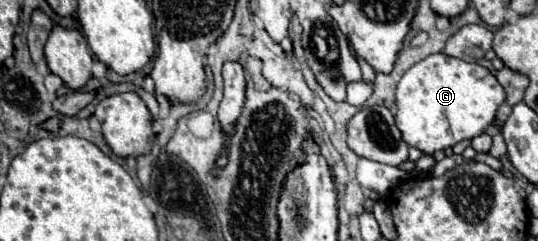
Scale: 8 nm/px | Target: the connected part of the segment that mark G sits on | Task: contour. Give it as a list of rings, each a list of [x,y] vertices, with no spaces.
[[[445,53],[429,55],[413,65],[397,85],[395,125],[409,147],[425,155],[445,151],[463,139],[481,135],[495,119],[497,107],[505,101],[505,91],[479,63],[467,63]]]

